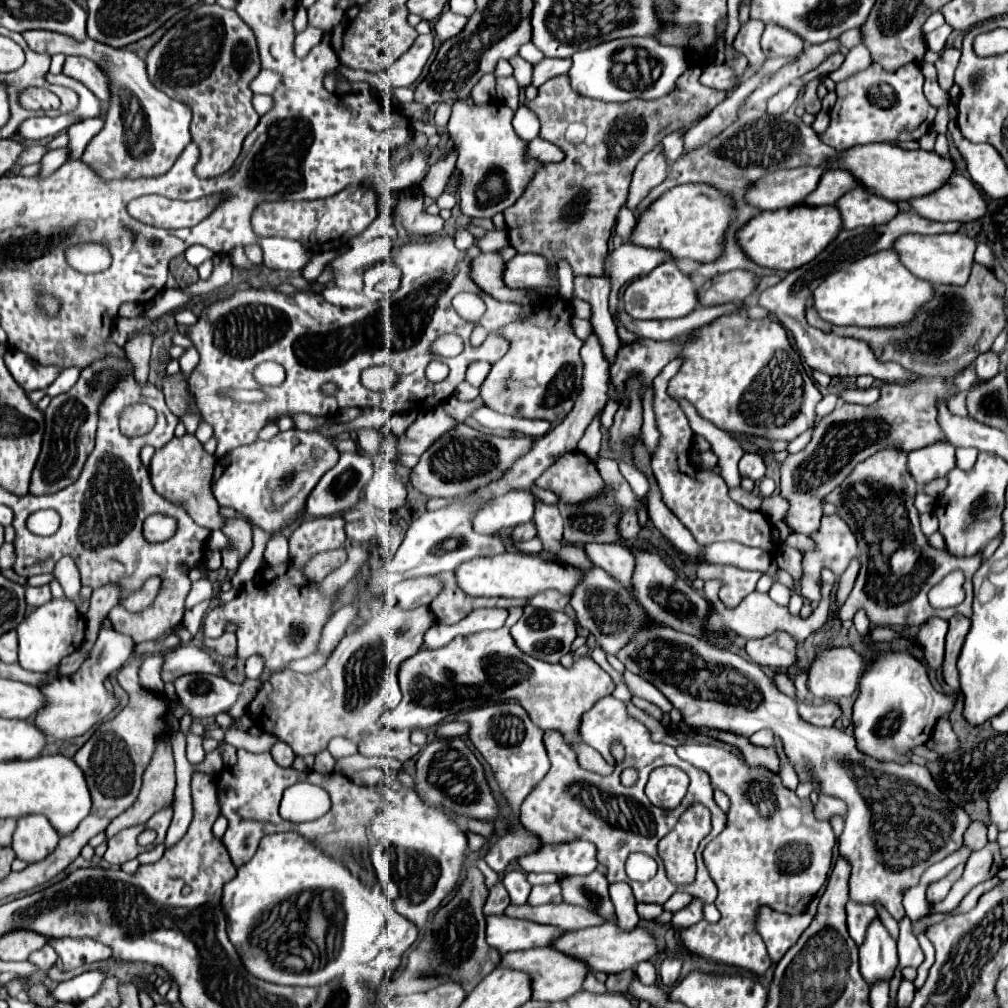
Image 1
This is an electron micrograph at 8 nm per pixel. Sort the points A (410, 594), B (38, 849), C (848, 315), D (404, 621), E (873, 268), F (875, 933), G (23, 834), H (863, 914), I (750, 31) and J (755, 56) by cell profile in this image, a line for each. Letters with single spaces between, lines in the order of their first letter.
A
B G
C E
D
F
H
I J

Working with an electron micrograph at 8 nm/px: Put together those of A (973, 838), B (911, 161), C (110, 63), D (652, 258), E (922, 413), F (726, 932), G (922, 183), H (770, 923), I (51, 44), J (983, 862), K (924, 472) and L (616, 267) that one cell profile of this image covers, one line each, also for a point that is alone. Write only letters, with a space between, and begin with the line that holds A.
A
B G
C I
D L
E
F
H
J
K

